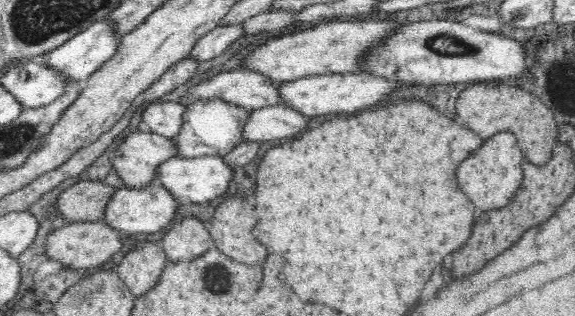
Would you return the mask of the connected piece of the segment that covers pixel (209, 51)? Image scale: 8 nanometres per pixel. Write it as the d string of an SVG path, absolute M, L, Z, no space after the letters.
M220 24L196 42L189 58L196 60L198 64L203 62L208 66L216 61L227 46L243 34L243 26L239 24L233 24L233 26L221 26Z

